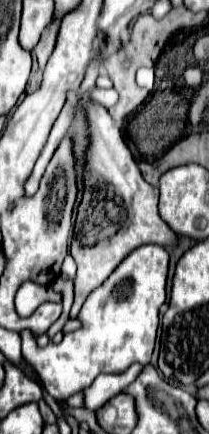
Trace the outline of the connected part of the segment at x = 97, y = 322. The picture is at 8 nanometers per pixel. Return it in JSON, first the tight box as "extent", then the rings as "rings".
{"extent":[23,244,169,400],"rings":[[[145,244],[135,248],[123,258],[123,262],[111,272],[111,276],[87,296],[83,308],[77,314],[77,320],[81,320],[79,330],[65,334],[59,344],[47,344],[45,348],[41,348],[41,352],[23,352],[23,358],[39,374],[43,388],[55,400],[67,400],[71,394],[85,390],[99,374],[125,372],[133,362],[147,364],[151,360],[157,326],[159,326],[159,306],[167,298],[167,290],[165,290],[167,270],[169,270],[169,254],[165,252],[163,246]]]}

